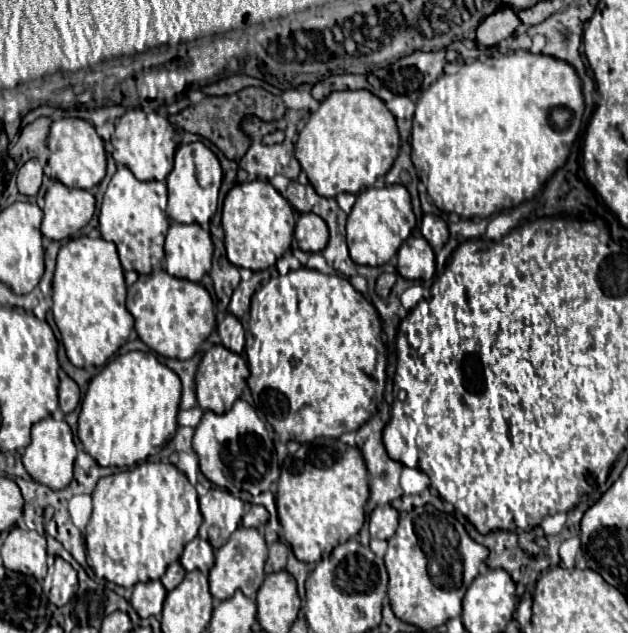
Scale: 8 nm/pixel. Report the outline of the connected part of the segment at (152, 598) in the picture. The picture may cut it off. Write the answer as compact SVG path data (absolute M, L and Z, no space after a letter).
M148 581L148 583L138 583L134 585L132 593L132 607L138 611L140 617L160 617L167 591L162 587L160 581Z

